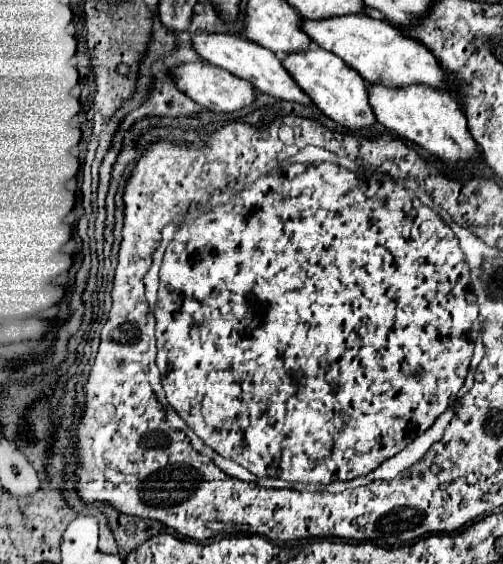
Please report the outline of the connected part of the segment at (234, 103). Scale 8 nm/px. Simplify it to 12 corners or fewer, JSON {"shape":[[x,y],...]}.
{"shape":[[202,63],[174,69],[180,91],[212,113],[256,101],[250,81]]}

